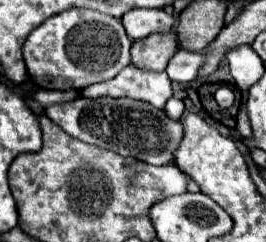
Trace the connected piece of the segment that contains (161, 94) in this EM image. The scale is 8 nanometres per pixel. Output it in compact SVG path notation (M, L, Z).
M133 64L123 68L113 80L89 86L89 98L127 96L135 100L145 100L155 108L163 108L171 94L171 80L165 72L141 72L139 68L133 68Z

